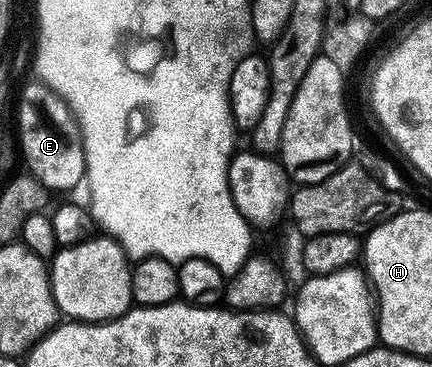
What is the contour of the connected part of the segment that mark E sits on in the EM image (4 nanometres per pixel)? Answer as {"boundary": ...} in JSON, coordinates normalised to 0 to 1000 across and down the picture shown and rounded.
{"boundary":[[[67,221],[58,240],[49,248],[49,283],[39,292],[39,357],[49,365],[49,422],[58,431],[65,474],[76,485],[93,493],[102,510],[113,512],[116,523],[132,526],[132,520],[160,520],[167,510],[190,507],[197,485],[197,398],[188,381],[188,354],[178,346],[178,322],[169,316],[169,302],[160,289],[144,275],[141,267],[125,253],[116,237],[106,237],[102,226],[93,221]]]}

